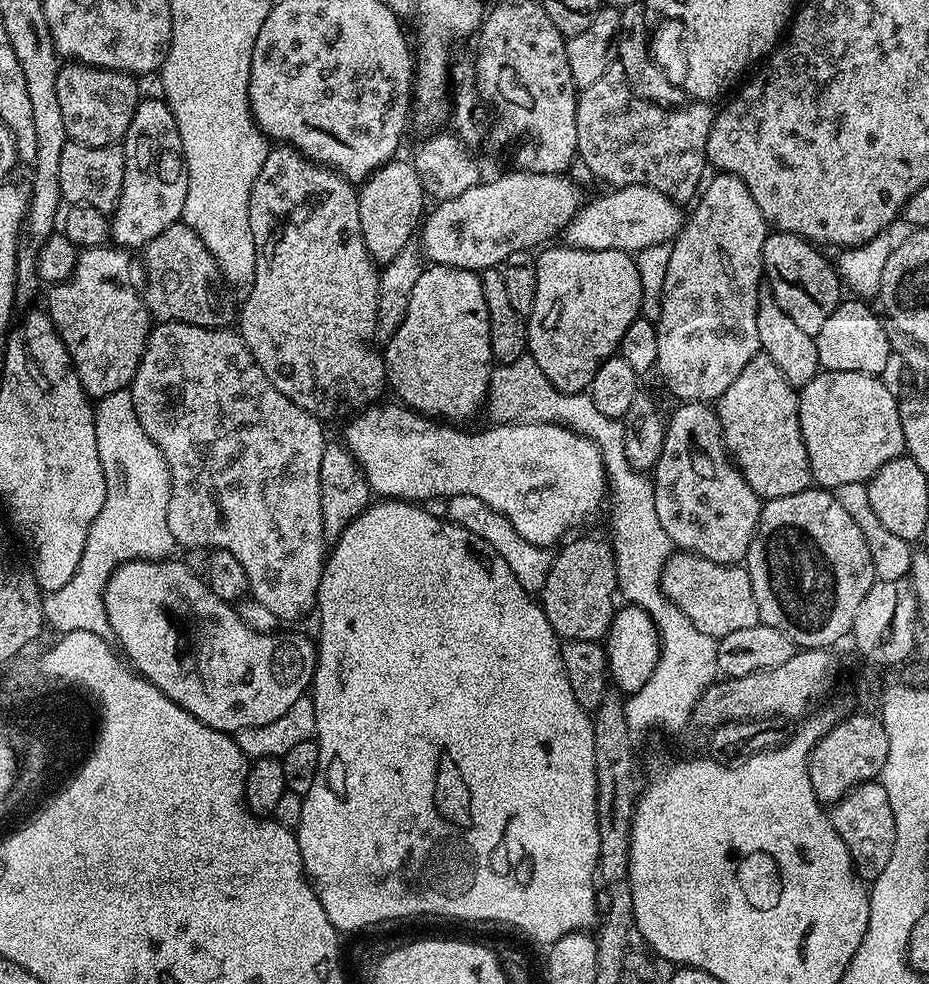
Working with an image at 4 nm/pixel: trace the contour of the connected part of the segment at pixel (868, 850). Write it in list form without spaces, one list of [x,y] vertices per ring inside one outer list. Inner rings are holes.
[[[869,782],[850,789],[841,800],[831,805],[830,815],[834,830],[838,830],[838,838],[842,838],[846,850],[850,850],[856,873],[865,882],[876,880],[894,850],[894,810],[890,810],[890,798],[886,798],[883,783]]]

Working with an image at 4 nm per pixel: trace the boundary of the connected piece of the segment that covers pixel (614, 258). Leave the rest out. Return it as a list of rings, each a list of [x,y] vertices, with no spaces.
[[[545,247],[544,253],[536,256],[538,290],[534,290],[534,310],[526,318],[528,330],[527,355],[538,362],[542,374],[563,392],[583,392],[592,383],[598,366],[610,358],[620,347],[626,326],[640,316],[642,282],[636,269],[636,261],[629,253],[586,248]]]

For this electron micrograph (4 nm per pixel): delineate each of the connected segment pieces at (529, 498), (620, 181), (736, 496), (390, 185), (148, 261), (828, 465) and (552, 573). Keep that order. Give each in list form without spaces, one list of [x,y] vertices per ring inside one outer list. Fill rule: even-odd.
[[[376,402],[371,406],[355,413],[347,421],[348,424],[344,428],[344,437],[342,443],[348,449],[348,453],[358,462],[358,466],[364,472],[364,479],[367,480],[369,489],[377,497],[386,500],[406,500],[409,502],[428,502],[424,500],[436,500],[439,496],[473,496],[476,500],[481,500],[485,509],[491,510],[497,517],[506,521],[507,527],[513,533],[522,538],[526,538],[526,542],[538,544],[541,546],[552,546],[555,540],[563,541],[571,528],[576,528],[579,524],[584,524],[600,507],[605,507],[606,493],[608,490],[608,478],[604,474],[604,463],[602,462],[602,454],[598,450],[598,446],[590,438],[586,438],[582,434],[578,434],[574,430],[565,428],[562,424],[497,424],[493,423],[492,428],[484,428],[481,432],[463,432],[463,427],[453,426],[448,422],[437,422],[435,419],[429,418],[423,412],[416,412],[413,408],[409,408],[399,402],[391,402],[392,404],[384,404],[385,402]]]
[[[613,62],[594,86],[579,93],[576,102],[579,163],[584,163],[590,175],[605,180],[613,189],[641,184],[677,202],[695,201],[708,164],[708,135],[714,115],[713,109],[708,108],[711,107],[704,102],[663,108],[661,104],[641,100],[632,91],[622,66]]]
[[[680,402],[675,406],[677,408],[673,410],[672,417],[667,417],[664,426],[661,454],[650,472],[658,522],[662,522],[662,530],[666,530],[677,549],[710,558],[710,562],[740,564],[748,555],[750,542],[760,521],[761,497],[756,495],[732,463],[724,447],[724,435],[715,407],[704,402]]]
[[[400,159],[389,160],[358,188],[358,222],[362,222],[362,238],[366,242],[366,250],[380,266],[397,257],[402,246],[413,243],[414,233],[421,227],[426,212],[426,197],[420,175],[411,162]]]
[[[177,222],[166,230],[162,230],[162,234],[158,234],[158,238],[151,240],[142,249],[142,256],[144,256],[144,284],[142,280],[144,305],[157,321],[173,320],[203,328],[228,328],[231,320],[233,323],[234,304],[232,308],[231,302],[220,293],[220,284],[222,285],[220,267],[210,254],[210,250],[206,250],[202,238],[198,234],[194,234],[194,230],[190,230],[188,224]]]
[[[821,370],[805,388],[799,389],[800,429],[806,442],[806,454],[810,458],[812,479],[819,487],[834,490],[838,486],[846,486],[846,482],[867,482],[876,471],[886,466],[886,462],[904,452],[900,400],[882,381],[880,376],[854,370]]]
[[[571,540],[563,545],[565,548],[560,553],[557,551],[553,555],[546,582],[538,593],[538,603],[561,641],[600,642],[607,637],[608,627],[612,625],[612,617],[618,607],[616,556],[600,540]]]

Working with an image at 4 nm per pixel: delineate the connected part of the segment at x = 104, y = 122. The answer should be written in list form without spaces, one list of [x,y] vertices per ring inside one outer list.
[[[75,62],[63,65],[58,74],[57,95],[69,139],[73,143],[95,148],[119,143],[129,129],[142,96],[138,92],[138,84],[139,81],[128,72],[94,68]]]

